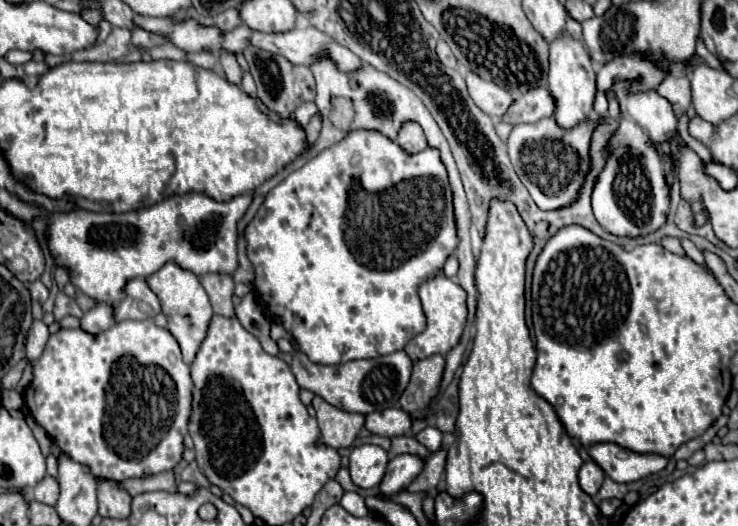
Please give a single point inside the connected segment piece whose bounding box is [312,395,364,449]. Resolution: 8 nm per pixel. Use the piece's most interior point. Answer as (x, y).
(339, 428)

